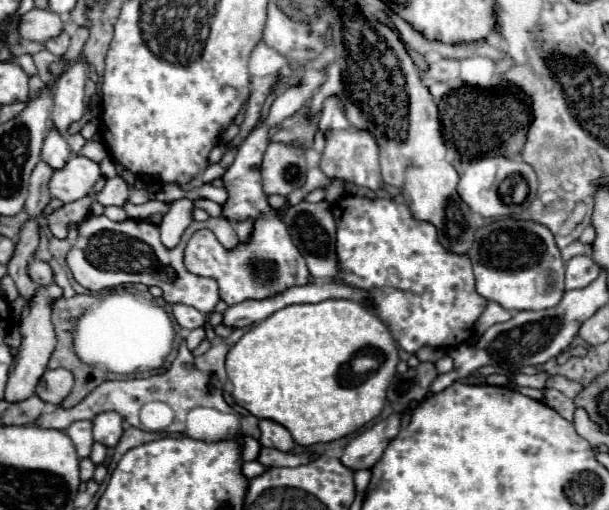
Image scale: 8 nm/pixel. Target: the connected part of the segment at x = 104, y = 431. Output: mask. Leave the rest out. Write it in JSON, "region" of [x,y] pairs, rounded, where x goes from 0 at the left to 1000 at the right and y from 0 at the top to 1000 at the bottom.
{"region":[[[163,810],[153,822],[153,861],[169,869],[172,876],[189,876],[192,865],[202,853],[202,822],[195,818],[195,810]]]}

